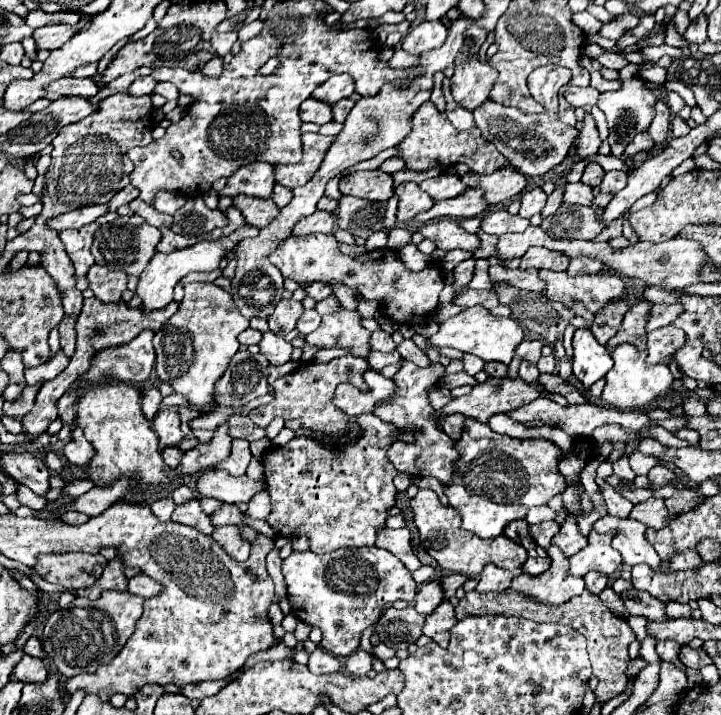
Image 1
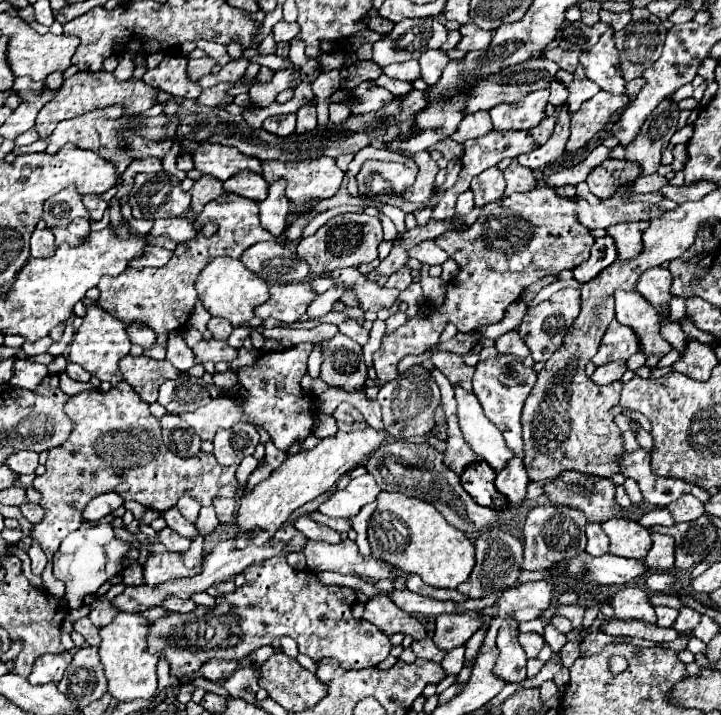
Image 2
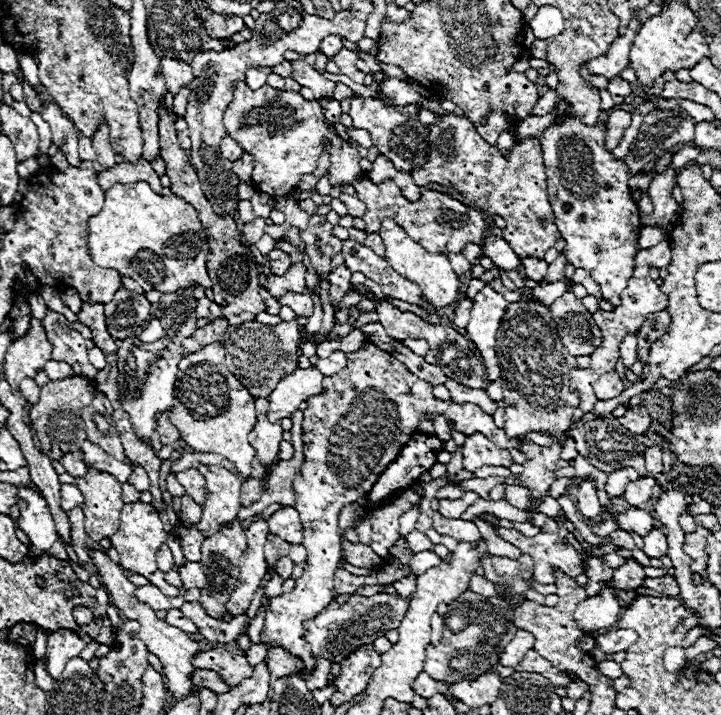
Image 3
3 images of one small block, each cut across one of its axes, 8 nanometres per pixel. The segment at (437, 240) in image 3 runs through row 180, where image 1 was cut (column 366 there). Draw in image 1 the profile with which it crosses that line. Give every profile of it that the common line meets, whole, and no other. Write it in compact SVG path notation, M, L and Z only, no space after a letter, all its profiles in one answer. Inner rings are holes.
M344 356L344 358L334 358L326 364L318 364L318 362L308 362L298 366L294 372L278 378L272 386L274 386L274 400L266 406L258 406L254 410L248 412L248 418L260 426L266 428L274 418L284 418L284 420L300 420L302 428L314 432L314 436L344 436L350 426L350 418L332 404L334 398L334 390L340 382L348 382L348 384L356 384L358 390L366 390L366 384L362 380L364 372L370 370L370 364L366 360L366 356Z

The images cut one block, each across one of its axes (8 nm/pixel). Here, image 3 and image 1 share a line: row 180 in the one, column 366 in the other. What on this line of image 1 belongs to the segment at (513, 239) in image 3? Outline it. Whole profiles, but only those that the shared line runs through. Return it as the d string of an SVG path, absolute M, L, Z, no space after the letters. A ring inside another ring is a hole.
M362 414L356 422L362 428L362 436L342 448L330 448L308 436L298 436L286 446L264 454L266 482L272 496L268 524L278 536L308 536L310 550L316 554L342 546L374 546L376 534L386 526L388 510L396 504L398 492L392 482L396 468L386 452L396 440L414 442L414 434L408 426L398 428L374 414Z

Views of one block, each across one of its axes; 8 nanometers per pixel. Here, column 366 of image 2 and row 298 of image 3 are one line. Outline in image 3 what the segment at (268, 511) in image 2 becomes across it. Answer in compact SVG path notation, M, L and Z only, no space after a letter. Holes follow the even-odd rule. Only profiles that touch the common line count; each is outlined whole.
M386 218L380 226L380 238L386 246L386 260L388 264L400 272L404 278L408 278L410 282L418 284L424 292L424 296L428 298L428 302L436 308L444 308L452 302L456 302L456 298L460 296L460 280L458 276L454 274L454 270L450 268L450 262L446 260L444 254L440 252L428 252L424 250L420 244L416 244L394 220Z

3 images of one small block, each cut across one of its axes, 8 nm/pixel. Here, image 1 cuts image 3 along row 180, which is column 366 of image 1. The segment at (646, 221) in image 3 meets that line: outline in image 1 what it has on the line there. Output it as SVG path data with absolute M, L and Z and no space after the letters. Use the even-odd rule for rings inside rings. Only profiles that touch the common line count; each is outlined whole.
M358 650L346 658L346 672L350 676L366 676L372 670L372 654Z

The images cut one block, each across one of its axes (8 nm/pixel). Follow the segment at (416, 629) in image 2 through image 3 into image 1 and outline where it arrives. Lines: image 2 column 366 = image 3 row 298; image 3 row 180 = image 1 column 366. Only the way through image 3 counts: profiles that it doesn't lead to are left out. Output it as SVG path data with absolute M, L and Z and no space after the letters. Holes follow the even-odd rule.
M376 546L374 548L356 548L356 550L338 548L338 550L334 550L330 554L322 554L322 556L318 556L310 550L292 552L282 562L282 572L284 572L286 584L288 584L288 600L292 606L292 614L310 626L318 626L322 630L322 648L340 658L346 658L354 650L358 650L360 634L378 620L380 610L388 602L396 602L396 600L412 602L416 596L416 582L412 580L412 574L408 572L408 568L394 554L390 554L382 548L376 548Z

